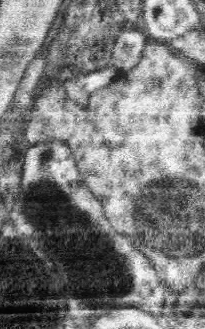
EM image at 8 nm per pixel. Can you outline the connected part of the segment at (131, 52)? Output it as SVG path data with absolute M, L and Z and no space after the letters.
M139 29L121 31L112 47L113 66L123 72L135 67L139 63L148 41L149 37Z

